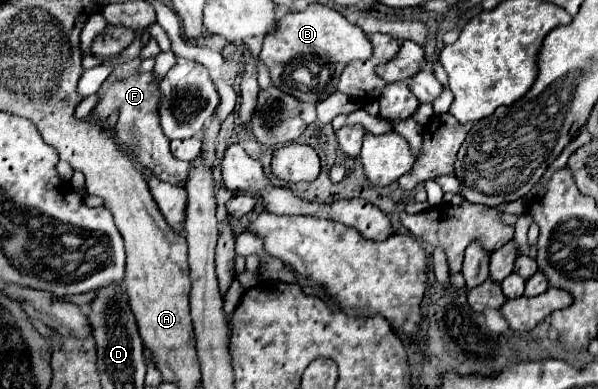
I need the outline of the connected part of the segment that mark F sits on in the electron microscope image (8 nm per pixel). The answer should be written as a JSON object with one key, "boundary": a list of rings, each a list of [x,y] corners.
{"boundary":[[[131,59],[127,63],[119,63],[109,79],[101,85],[101,101],[91,113],[97,121],[107,119],[115,109],[119,111],[119,121],[115,125],[115,135],[121,145],[133,147],[135,145],[135,159],[149,167],[161,181],[167,181],[177,187],[185,187],[185,181],[189,177],[189,163],[179,161],[169,151],[169,139],[163,135],[163,129],[159,125],[159,81],[153,79],[153,73],[139,73],[141,59]]]}

